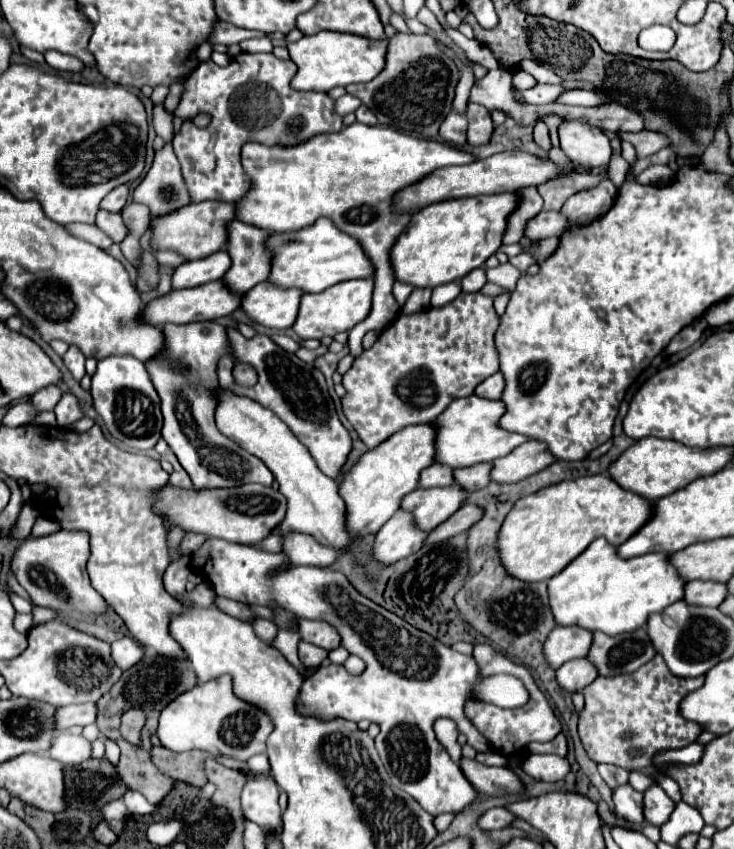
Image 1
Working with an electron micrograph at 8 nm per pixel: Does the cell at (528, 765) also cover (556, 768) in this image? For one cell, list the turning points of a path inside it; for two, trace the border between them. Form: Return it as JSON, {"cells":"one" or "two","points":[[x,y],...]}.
{"cells":"one","points":[[555,765]]}

